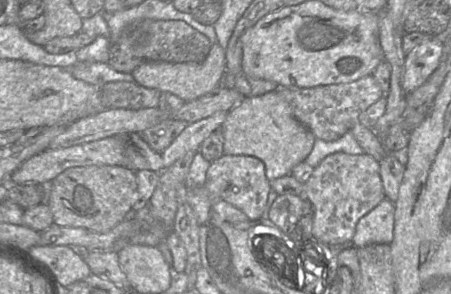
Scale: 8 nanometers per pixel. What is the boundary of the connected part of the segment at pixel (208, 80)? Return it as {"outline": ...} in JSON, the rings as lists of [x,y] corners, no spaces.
{"outline":[[[213,44],[208,56],[202,63],[170,63],[165,61],[150,61],[141,64],[132,72],[136,83],[145,88],[169,92],[184,102],[197,99],[215,89],[225,74],[225,50],[219,44]]]}

